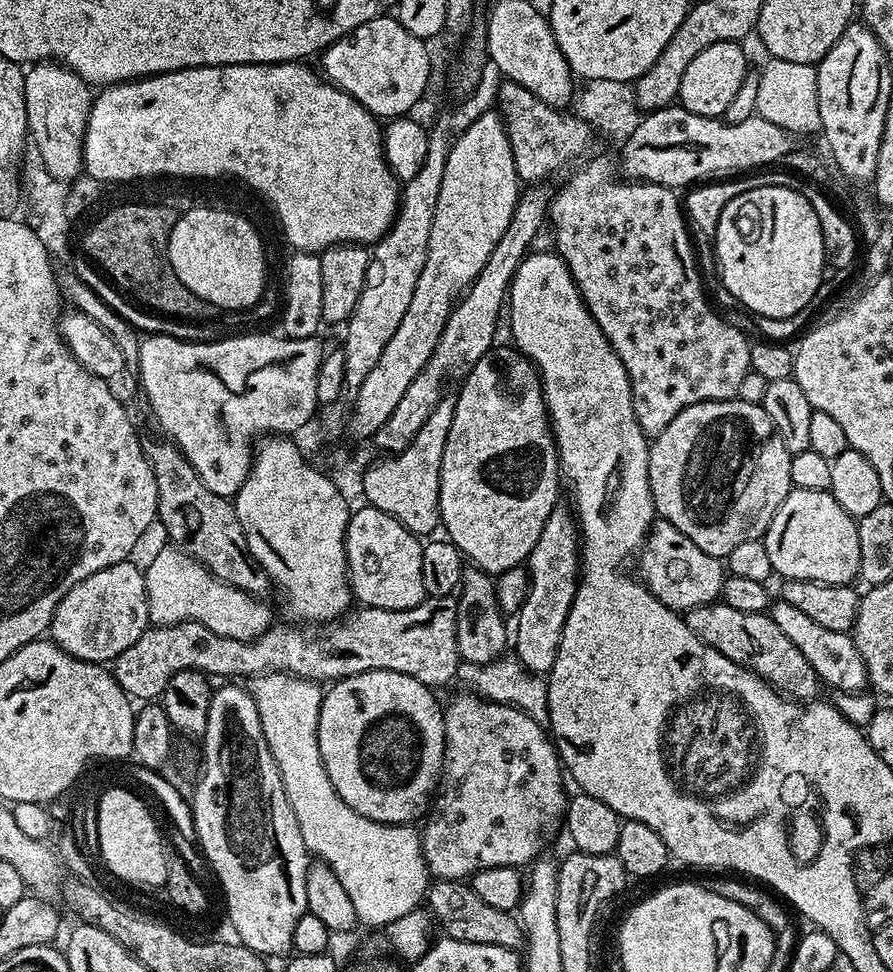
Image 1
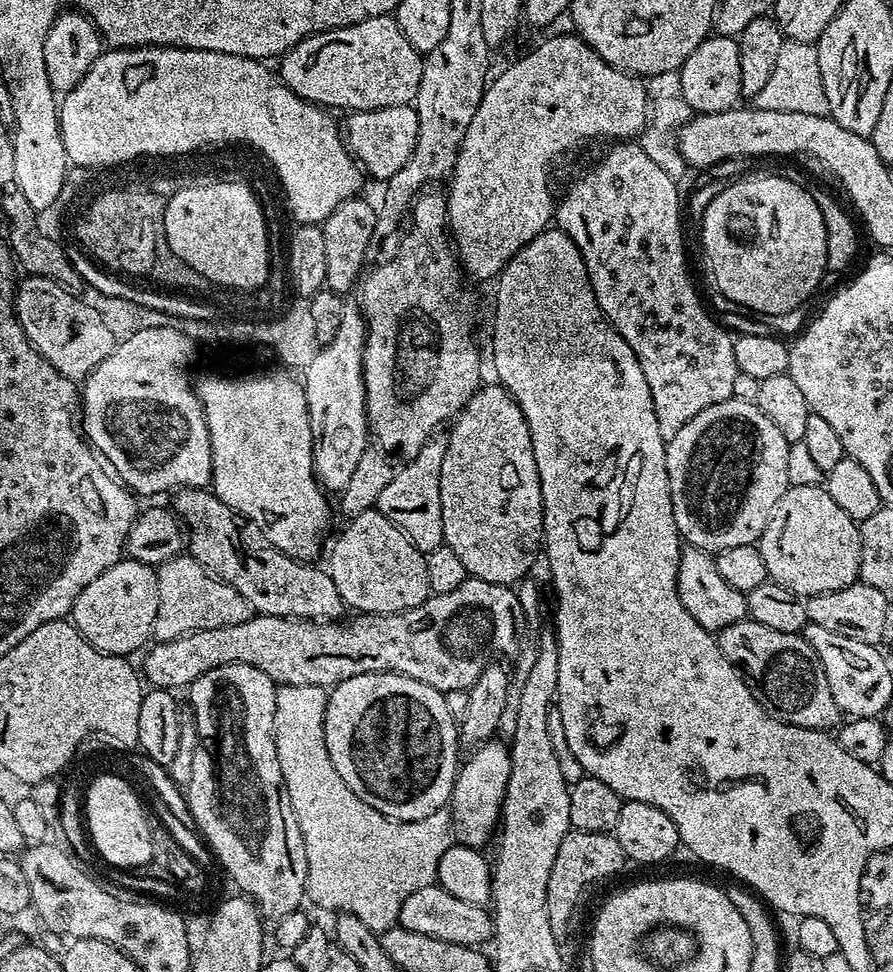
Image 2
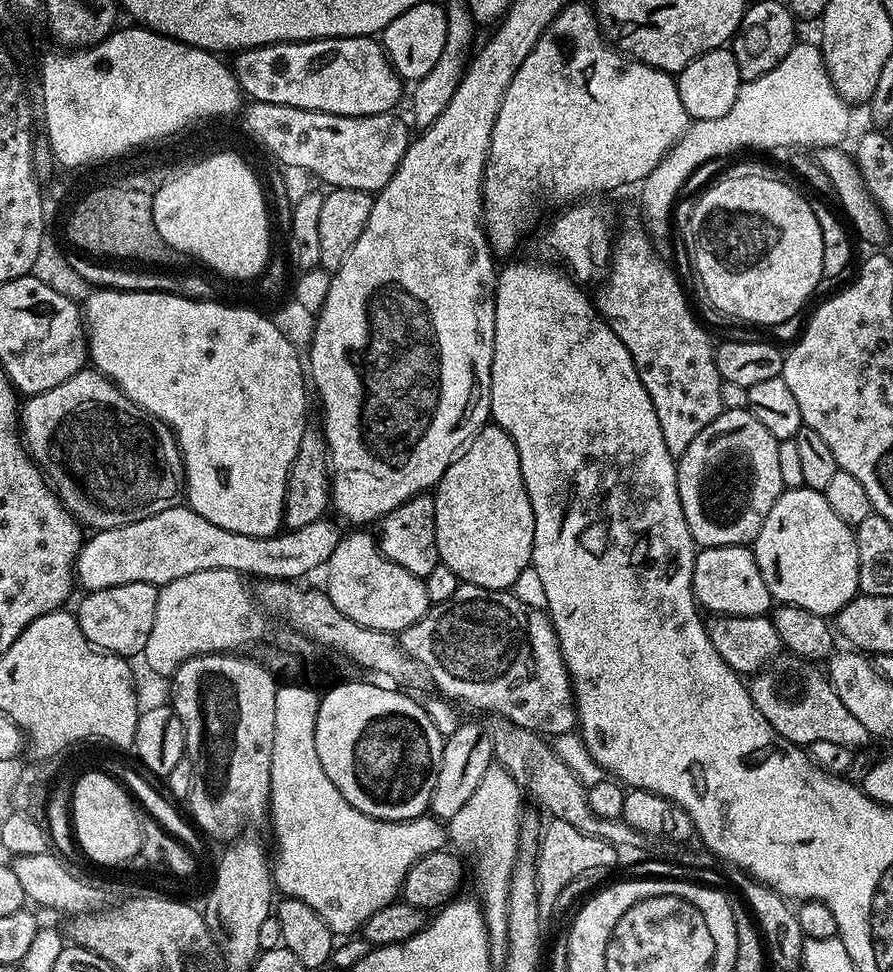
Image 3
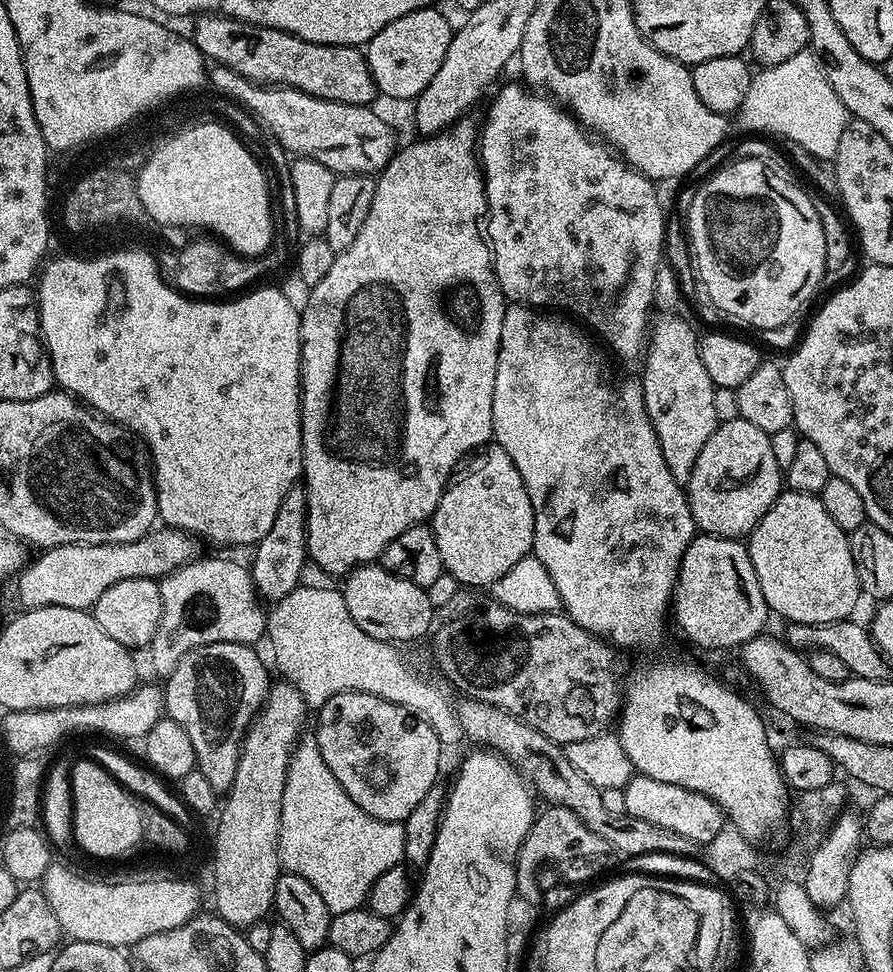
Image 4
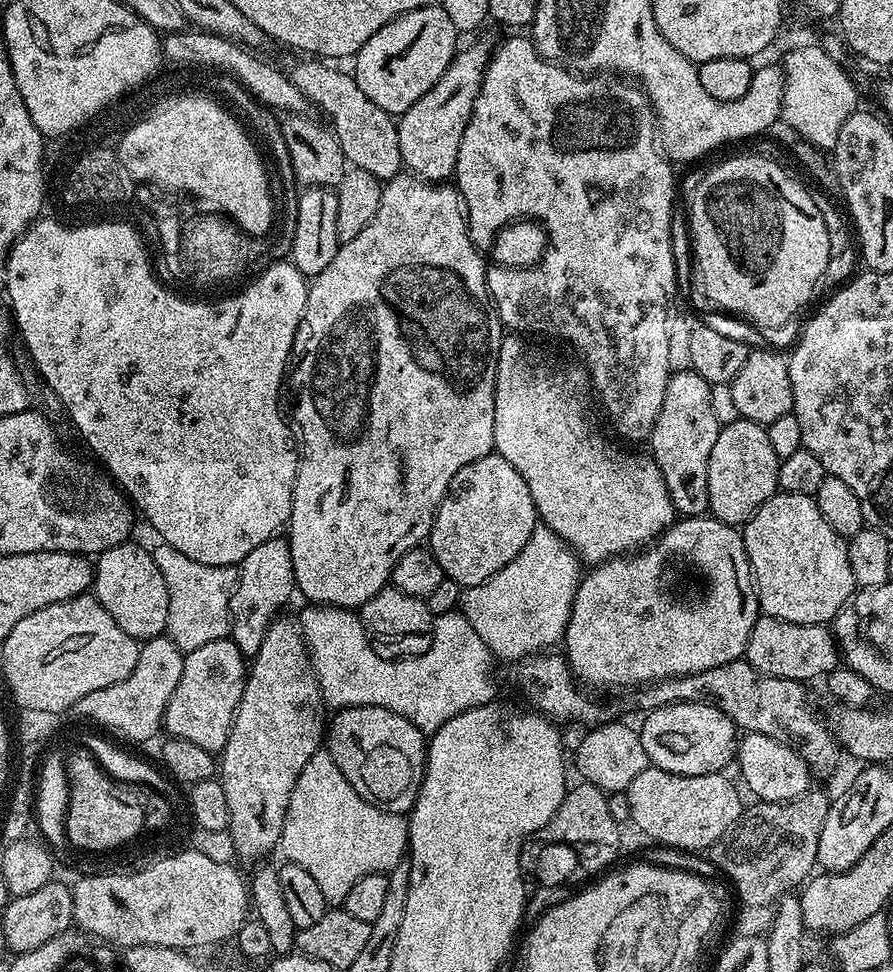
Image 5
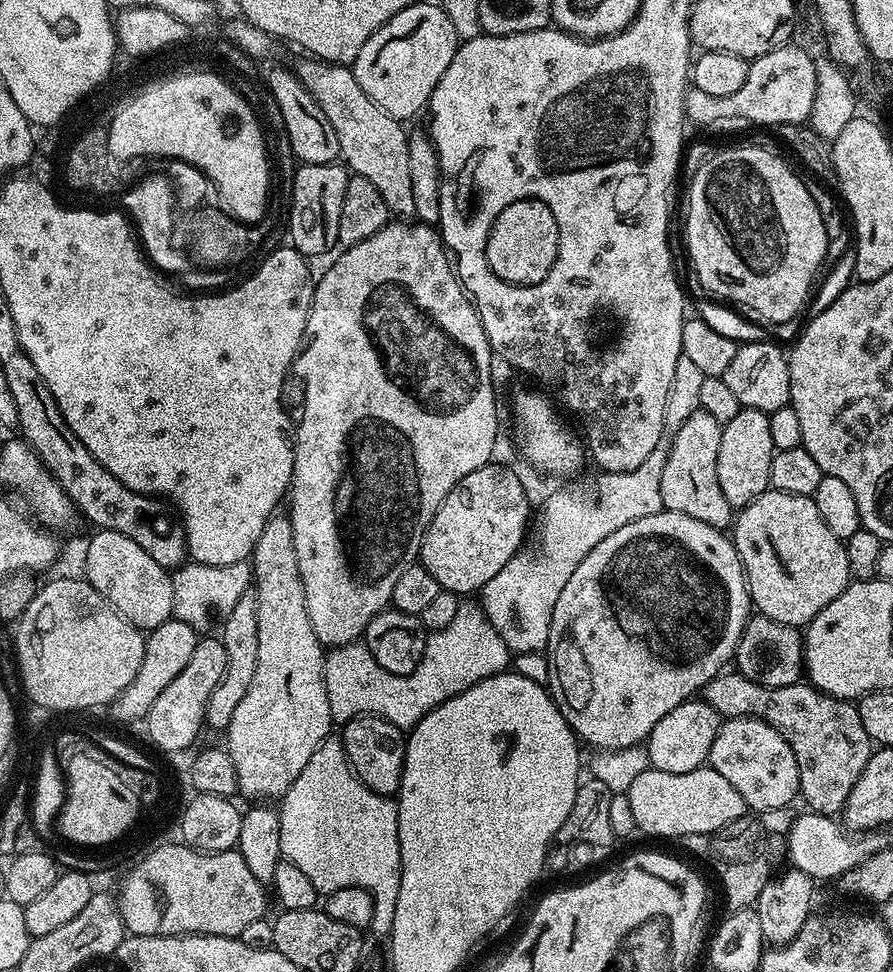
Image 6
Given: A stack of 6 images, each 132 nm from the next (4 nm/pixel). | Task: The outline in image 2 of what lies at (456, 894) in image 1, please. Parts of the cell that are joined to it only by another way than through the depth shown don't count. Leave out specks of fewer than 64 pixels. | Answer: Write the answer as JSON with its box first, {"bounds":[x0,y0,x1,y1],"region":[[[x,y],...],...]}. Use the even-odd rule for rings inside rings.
{"bounds":[398,883,493,948],"region":[[[435,883],[428,884],[422,890],[414,890],[414,894],[402,902],[398,924],[407,932],[417,932],[447,944],[461,944],[467,948],[484,946],[484,943],[487,945],[493,939],[492,917],[487,907],[458,902],[458,898],[446,894]]]}

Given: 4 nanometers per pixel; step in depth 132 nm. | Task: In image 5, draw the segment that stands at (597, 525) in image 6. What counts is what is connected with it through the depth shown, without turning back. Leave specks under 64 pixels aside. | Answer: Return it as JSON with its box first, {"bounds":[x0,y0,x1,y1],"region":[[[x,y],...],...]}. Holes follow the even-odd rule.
{"bounds":[458,526,580,662],"region":[[[538,526],[530,534],[526,546],[502,570],[498,570],[484,584],[463,589],[458,610],[474,626],[474,634],[486,642],[497,661],[512,660],[518,662],[525,656],[548,650],[552,643],[559,641],[564,635],[570,610],[574,602],[576,588],[580,584],[580,576],[576,572],[578,557],[558,534],[546,527]]]}

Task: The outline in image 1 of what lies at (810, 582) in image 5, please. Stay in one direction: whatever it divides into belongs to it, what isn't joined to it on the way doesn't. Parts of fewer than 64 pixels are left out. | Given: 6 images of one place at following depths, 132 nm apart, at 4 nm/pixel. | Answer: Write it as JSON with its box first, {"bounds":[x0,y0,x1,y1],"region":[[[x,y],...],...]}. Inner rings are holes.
{"bounds":[762,488,860,585],"region":[[[793,488],[762,537],[773,573],[784,580],[851,585],[860,574],[856,526],[857,521],[838,506],[831,491]]]}

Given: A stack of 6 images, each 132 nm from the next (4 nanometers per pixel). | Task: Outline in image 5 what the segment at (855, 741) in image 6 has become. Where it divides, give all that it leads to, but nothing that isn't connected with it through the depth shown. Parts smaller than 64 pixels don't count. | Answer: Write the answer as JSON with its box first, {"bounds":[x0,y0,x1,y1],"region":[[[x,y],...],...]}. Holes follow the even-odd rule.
{"bounds":[636,658,842,778],"region":[[[741,658],[710,670],[657,680],[641,687],[636,700],[644,710],[663,708],[666,704],[712,704],[728,715],[737,729],[766,734],[766,738],[778,738],[778,742],[790,746],[808,763],[813,777],[820,778],[835,770],[840,752],[842,756],[842,745],[831,727],[820,721],[804,688],[807,687],[799,680],[762,674]]]}

